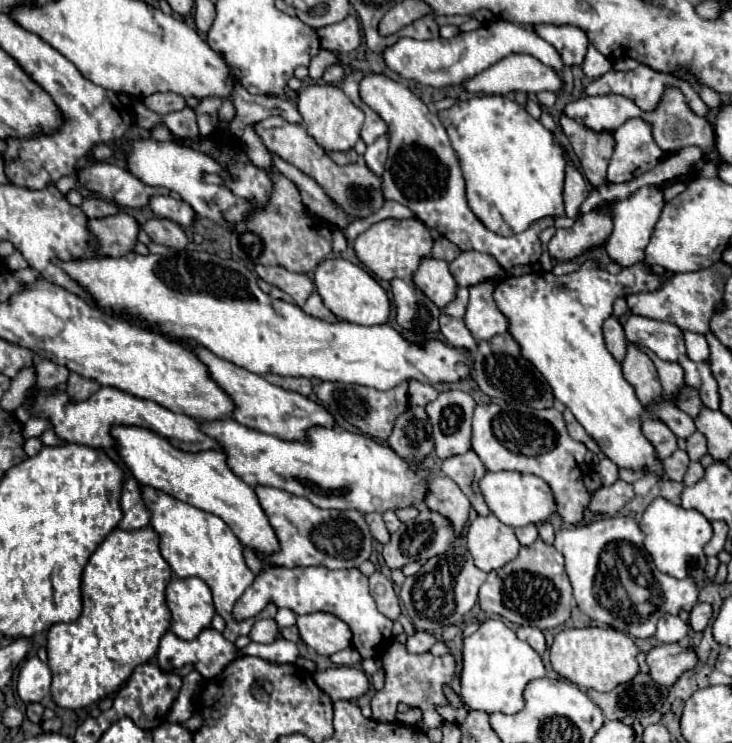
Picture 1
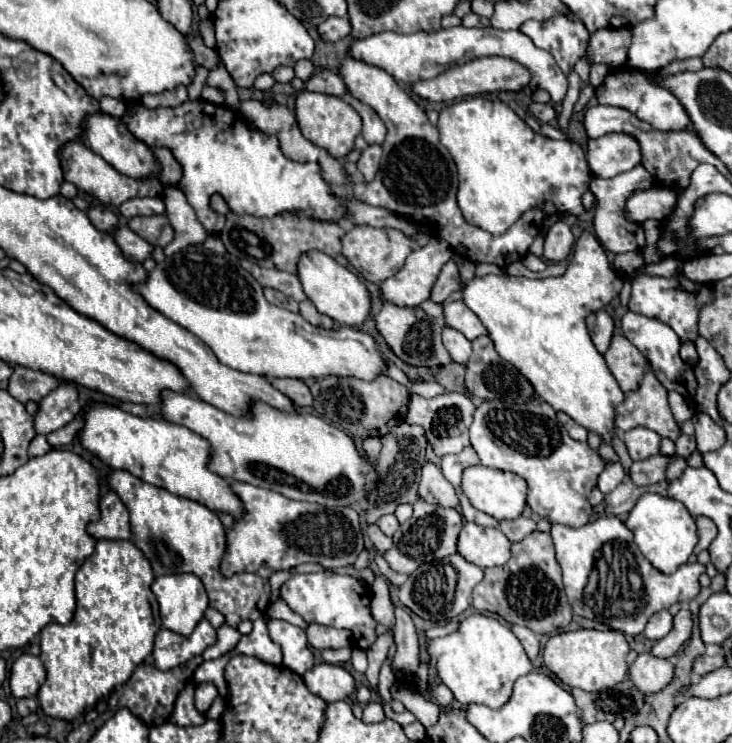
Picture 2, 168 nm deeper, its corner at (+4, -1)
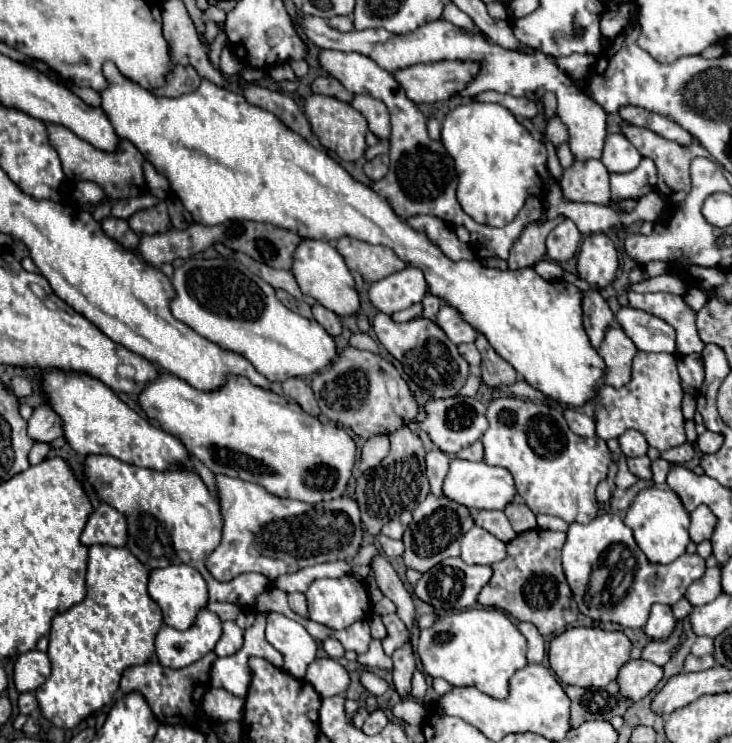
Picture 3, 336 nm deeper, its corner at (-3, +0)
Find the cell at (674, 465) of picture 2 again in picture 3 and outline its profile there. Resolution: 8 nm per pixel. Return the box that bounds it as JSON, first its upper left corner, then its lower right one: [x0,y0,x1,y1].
[652,458,672,484]

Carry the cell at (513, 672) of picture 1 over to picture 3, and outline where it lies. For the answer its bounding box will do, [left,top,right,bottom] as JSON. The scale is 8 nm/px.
[418,608,526,698]

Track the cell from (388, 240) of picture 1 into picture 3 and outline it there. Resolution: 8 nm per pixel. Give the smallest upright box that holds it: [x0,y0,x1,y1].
[334,236,406,282]

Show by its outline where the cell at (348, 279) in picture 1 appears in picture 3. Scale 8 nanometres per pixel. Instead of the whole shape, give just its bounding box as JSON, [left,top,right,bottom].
[292,240,360,316]

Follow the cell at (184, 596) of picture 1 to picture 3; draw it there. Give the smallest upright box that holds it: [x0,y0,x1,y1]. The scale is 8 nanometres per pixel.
[148,564,208,630]

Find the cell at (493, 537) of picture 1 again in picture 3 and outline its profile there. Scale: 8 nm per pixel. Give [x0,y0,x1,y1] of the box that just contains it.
[462,526,506,564]

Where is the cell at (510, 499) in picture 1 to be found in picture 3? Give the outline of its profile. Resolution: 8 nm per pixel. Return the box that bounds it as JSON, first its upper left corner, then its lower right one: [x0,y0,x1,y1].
[442,458,516,510]

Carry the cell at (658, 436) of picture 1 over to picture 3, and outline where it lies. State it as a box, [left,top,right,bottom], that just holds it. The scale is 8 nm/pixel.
[620,430,648,458]

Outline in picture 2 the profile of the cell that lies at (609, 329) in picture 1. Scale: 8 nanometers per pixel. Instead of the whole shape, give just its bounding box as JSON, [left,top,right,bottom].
[587,311,613,353]

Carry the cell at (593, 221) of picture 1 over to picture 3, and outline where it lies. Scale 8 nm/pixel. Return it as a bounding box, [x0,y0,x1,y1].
[546,218,580,262]

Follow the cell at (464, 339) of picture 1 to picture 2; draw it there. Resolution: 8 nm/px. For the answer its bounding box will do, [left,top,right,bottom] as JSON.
[443,325,471,365]

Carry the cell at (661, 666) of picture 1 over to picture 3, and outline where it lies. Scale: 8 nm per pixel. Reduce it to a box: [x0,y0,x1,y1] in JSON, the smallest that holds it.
[616,660,662,702]

